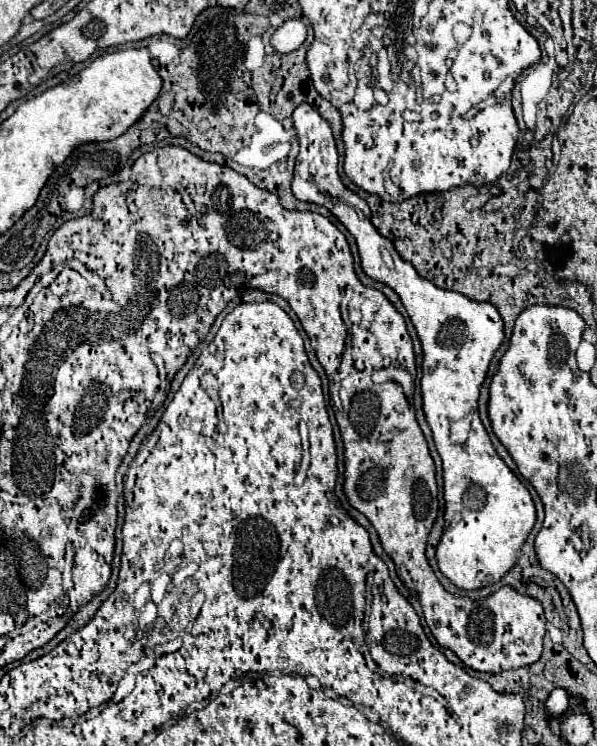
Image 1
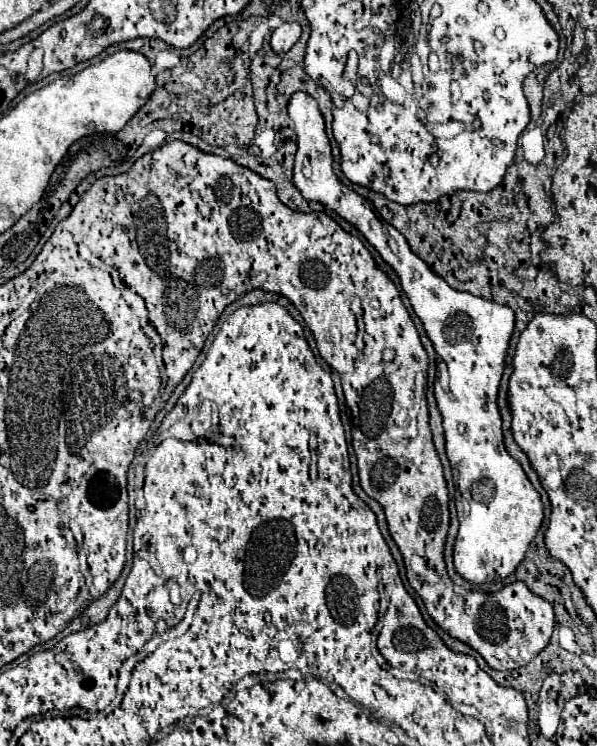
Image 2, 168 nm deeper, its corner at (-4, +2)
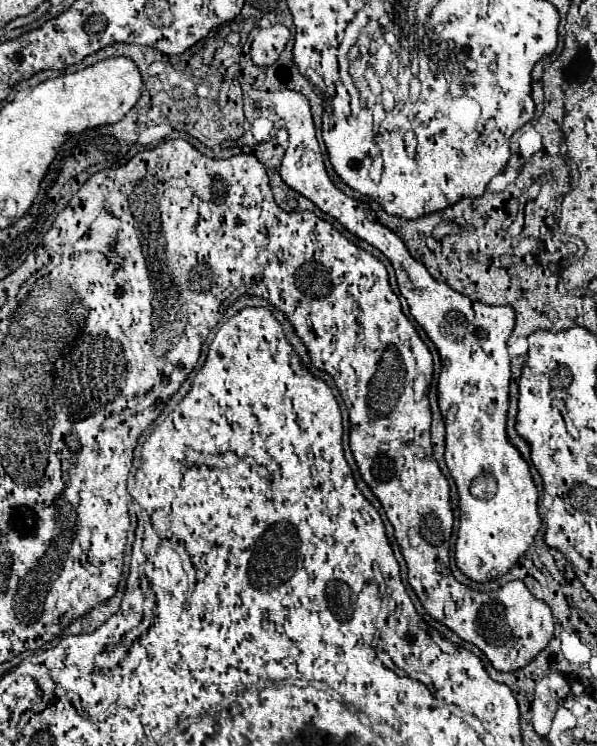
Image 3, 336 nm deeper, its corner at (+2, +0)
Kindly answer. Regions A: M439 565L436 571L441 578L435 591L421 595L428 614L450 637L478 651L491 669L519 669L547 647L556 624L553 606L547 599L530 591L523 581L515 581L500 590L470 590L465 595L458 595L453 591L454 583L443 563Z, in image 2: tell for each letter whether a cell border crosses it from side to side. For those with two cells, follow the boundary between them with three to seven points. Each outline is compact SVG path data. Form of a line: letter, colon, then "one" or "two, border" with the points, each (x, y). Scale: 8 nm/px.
A: one

